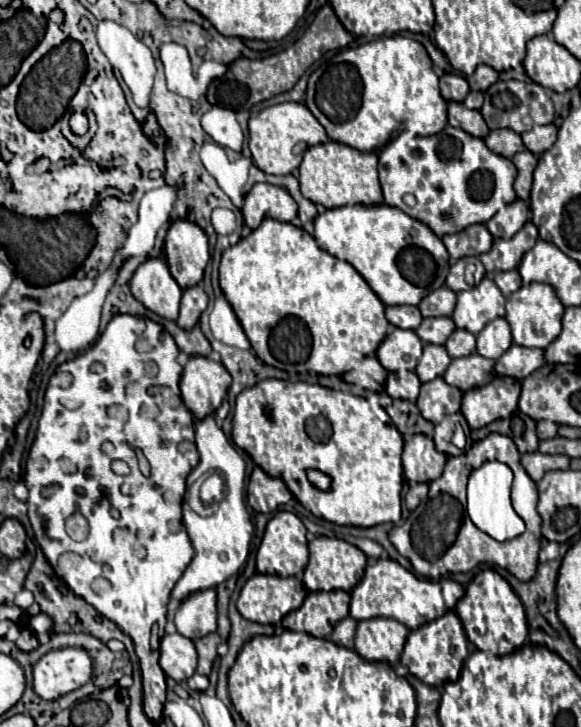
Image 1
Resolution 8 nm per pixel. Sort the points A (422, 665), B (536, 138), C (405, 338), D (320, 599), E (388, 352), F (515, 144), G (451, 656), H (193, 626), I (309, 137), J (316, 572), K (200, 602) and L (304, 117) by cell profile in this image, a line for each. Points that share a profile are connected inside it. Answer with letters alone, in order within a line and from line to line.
A G
B
C E
D
F
H K
I L
J

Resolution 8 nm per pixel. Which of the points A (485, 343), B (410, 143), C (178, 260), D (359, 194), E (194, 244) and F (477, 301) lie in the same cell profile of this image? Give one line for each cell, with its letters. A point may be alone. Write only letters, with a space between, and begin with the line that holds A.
A
B
C E
D
F

